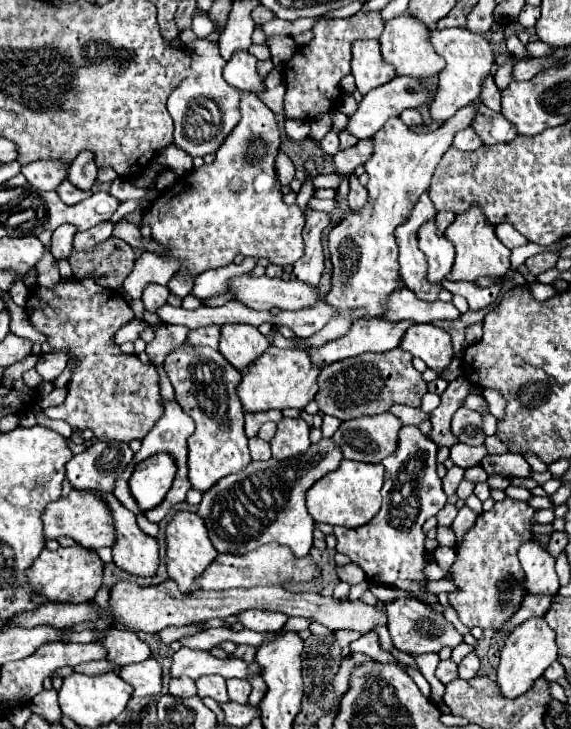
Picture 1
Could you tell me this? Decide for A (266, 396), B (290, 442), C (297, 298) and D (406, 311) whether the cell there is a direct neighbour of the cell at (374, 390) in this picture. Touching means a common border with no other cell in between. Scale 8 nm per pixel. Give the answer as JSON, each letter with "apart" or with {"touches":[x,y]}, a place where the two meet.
{"A":{"touches":[317,383]},"B":"apart","C":"apart","D":"apart"}

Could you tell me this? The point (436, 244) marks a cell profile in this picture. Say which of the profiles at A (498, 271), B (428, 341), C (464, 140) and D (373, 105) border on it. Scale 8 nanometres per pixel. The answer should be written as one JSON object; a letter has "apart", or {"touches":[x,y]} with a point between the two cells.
{"A":{"touches":[454,254]},"B":"apart","C":"apart","D":"apart"}

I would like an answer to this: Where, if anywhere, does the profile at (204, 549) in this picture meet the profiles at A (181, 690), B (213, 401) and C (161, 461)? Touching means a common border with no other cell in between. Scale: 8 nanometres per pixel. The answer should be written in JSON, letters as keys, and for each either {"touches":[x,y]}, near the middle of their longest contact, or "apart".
{"A":"apart","B":"apart","C":"apart"}

